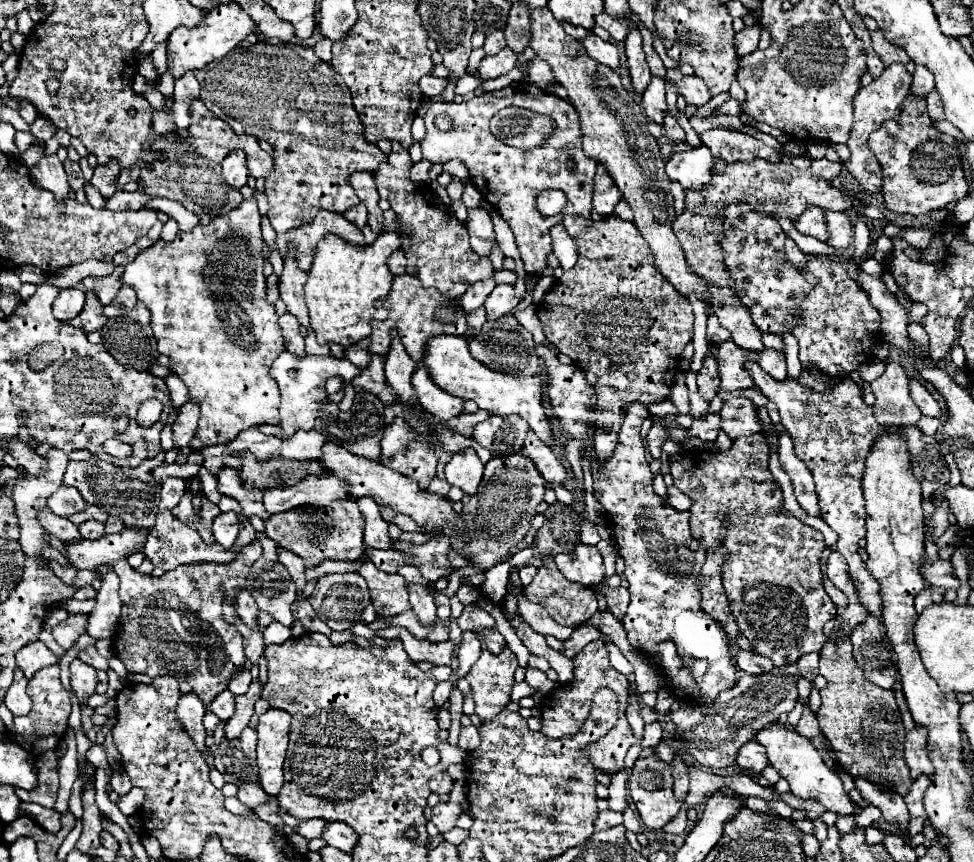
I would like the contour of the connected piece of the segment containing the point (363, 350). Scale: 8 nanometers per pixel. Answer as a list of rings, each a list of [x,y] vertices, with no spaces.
[[[367,338],[345,350],[345,358],[351,360],[357,368],[365,368],[369,362],[369,356],[371,354],[369,354],[369,340]]]

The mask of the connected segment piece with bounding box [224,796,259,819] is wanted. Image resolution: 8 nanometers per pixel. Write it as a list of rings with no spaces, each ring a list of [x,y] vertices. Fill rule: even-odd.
[[[235,796],[226,798],[224,803],[225,803],[225,807],[227,808],[227,810],[232,812],[233,814],[241,815],[241,816],[245,816],[245,817],[250,816],[255,819],[259,818],[252,809],[250,809],[246,805],[242,804],[238,800],[238,798]]]

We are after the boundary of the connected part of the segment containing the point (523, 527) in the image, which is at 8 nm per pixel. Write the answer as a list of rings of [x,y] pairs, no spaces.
[[[517,452],[505,458],[493,458],[485,466],[479,492],[473,496],[465,494],[461,500],[463,510],[459,516],[466,525],[469,541],[459,538],[449,525],[443,528],[443,532],[451,544],[455,544],[455,550],[469,560],[471,566],[489,570],[491,566],[507,558],[513,546],[523,542],[537,514],[537,506],[539,502],[543,502],[543,492],[545,492],[545,480],[527,456]]]

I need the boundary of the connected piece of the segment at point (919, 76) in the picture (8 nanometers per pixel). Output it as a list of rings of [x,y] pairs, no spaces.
[[[917,66],[915,74],[913,74],[913,82],[911,82],[911,92],[915,96],[925,98],[933,88],[935,88],[935,82],[933,82],[931,72],[925,66]]]

